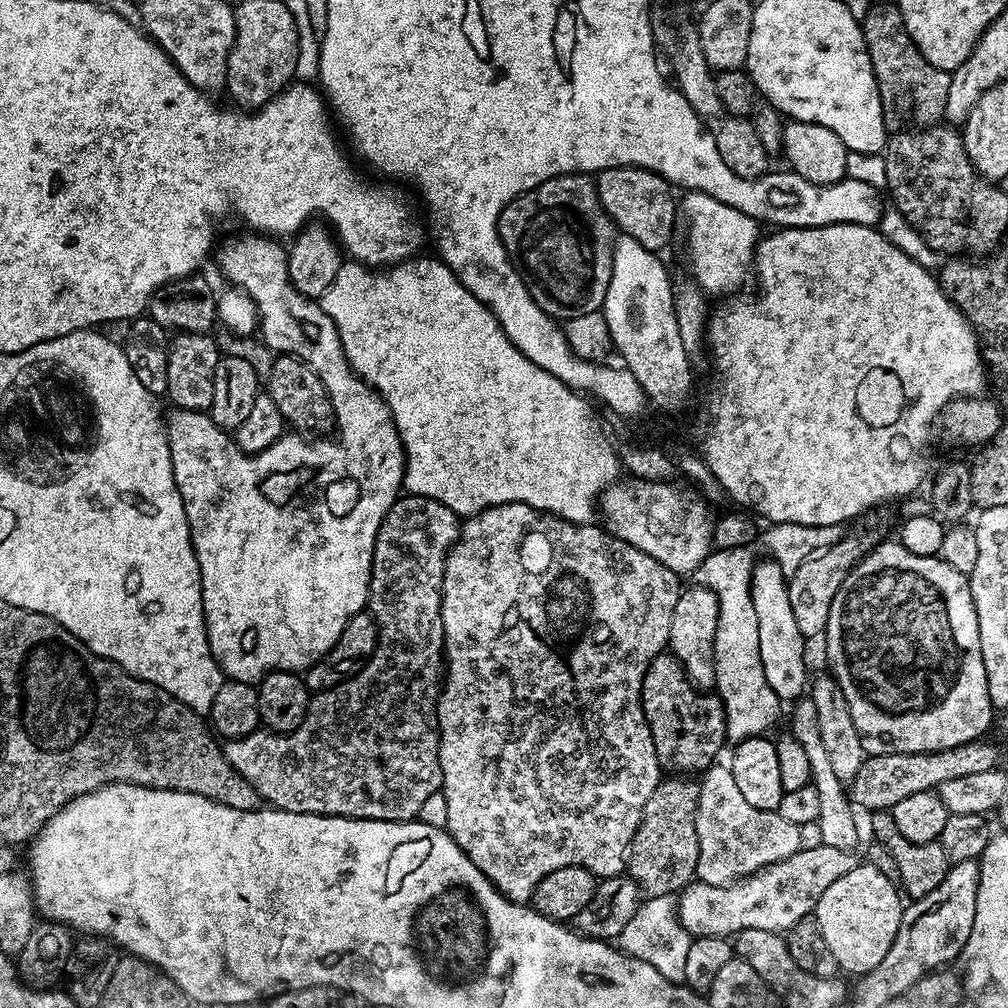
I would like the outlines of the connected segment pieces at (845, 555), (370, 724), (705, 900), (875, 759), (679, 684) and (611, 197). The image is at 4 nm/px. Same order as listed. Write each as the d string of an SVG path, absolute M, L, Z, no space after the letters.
M872 524L869 528L858 529L856 540L851 540L851 535L846 534L834 546L816 553L809 560L803 560L787 577L790 607L794 609L794 622L798 622L798 630L802 630L805 638L823 637L826 622L830 618L834 594L838 594L842 582L846 582L846 574L850 574L855 564L876 547L878 543L876 535L879 532L879 526Z
M401 495L390 506L382 526L378 526L378 534L374 542L374 554L372 555L372 573L370 574L370 586L368 587L367 611L371 612L376 629L378 630L378 642L376 649L368 663L359 672L343 680L338 686L334 686L325 692L317 692L309 699L308 713L302 722L292 732L269 732L257 730L239 736L236 740L228 740L223 745L224 756L258 790L261 801L267 802L271 807L281 808L287 812L313 812L319 816L349 816L352 820L410 820L419 817L422 810L422 802L430 798L430 794L441 791L444 779L440 769L440 734L436 727L436 701L440 698L442 677L446 671L444 663L444 627L442 626L442 582L444 581L444 563L448 552L452 549L456 539L460 537L462 527L461 517L456 515L450 506L442 506L434 498L425 496Z
M819 842L813 848L801 847L790 858L771 864L753 876L745 876L734 884L710 886L693 882L679 893L676 912L686 931L693 936L735 937L742 930L770 930L787 933L800 920L815 913L816 903L838 878L861 865L861 857L853 850L837 850Z
M988 738L971 740L958 746L950 746L946 750L937 752L907 752L906 754L882 754L868 756L858 774L850 783L850 799L857 809L863 810L891 810L902 798L910 798L910 794L922 794L939 789L942 782L950 782L950 778L963 778L966 774L982 774L982 770L990 770L1001 762L1000 748L991 744Z
M665 650L655 656L642 678L640 701L646 722L650 726L650 734L654 738L654 750L658 754L661 769L668 774L703 774L711 764L717 763L720 751L728 740L728 727L724 717L724 704L719 695L708 690L695 688L688 681L688 675L678 658L671 651Z
M607 168L595 177L598 198L612 219L612 223L623 235L642 242L648 252L659 253L672 240L676 228L678 200L672 197L673 185L657 172L645 168Z

